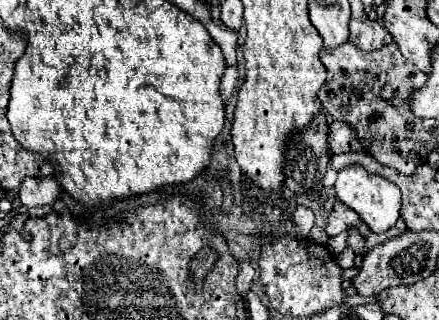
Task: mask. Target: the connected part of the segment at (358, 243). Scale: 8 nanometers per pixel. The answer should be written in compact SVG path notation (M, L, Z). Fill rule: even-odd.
M355 228L349 230L349 238L347 238L347 246L355 252L355 254L363 254L365 252L365 238L359 236L359 232Z

